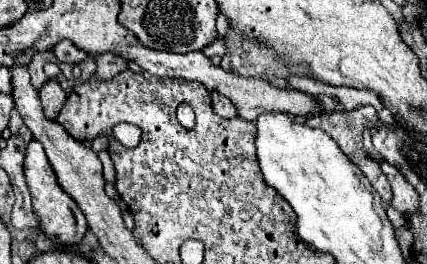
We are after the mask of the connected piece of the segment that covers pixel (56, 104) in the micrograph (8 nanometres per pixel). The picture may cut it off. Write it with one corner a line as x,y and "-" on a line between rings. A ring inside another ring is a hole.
49,80
41,86
39,90
39,100
41,100
41,106
43,106
43,114
53,120
57,116
57,112
61,110
63,102
65,102
65,92
63,88
55,82
55,80

